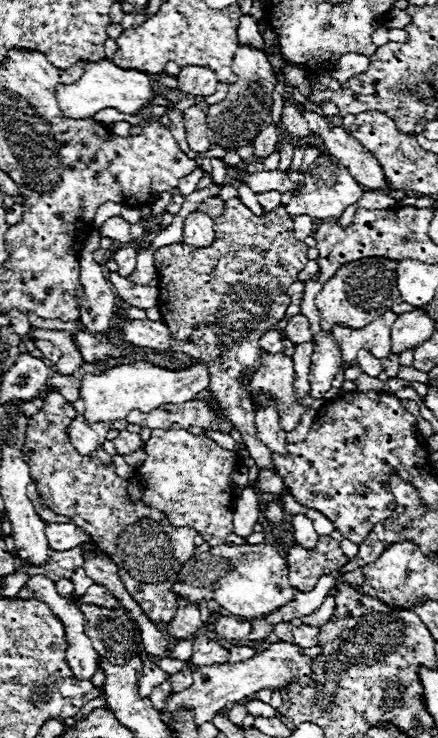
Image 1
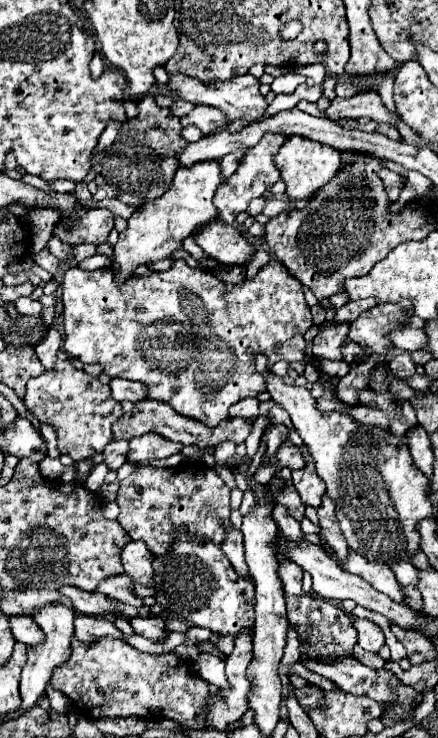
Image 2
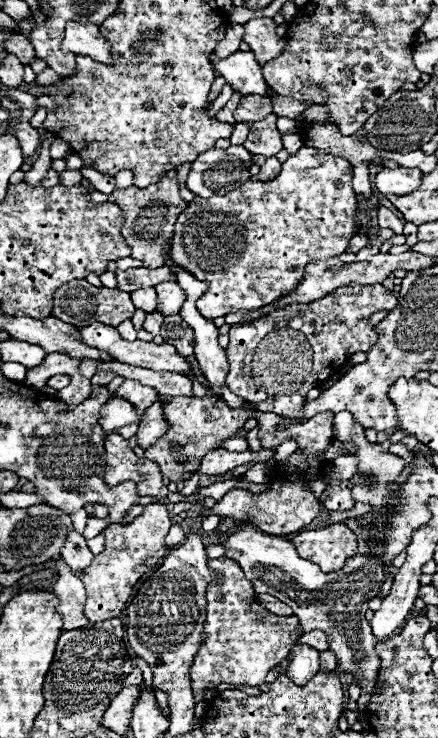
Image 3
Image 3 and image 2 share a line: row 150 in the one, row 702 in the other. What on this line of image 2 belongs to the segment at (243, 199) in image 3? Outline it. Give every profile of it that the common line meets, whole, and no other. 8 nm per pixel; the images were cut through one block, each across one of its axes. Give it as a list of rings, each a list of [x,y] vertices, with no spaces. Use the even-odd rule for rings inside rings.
[[[310,684],[302,690],[294,690],[294,696],[296,696],[298,704],[304,708],[304,712],[310,712],[310,708],[318,708],[320,704],[324,704],[324,692],[314,684]]]

